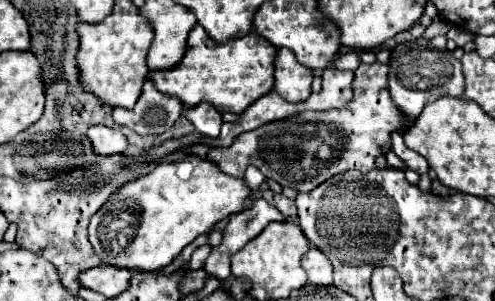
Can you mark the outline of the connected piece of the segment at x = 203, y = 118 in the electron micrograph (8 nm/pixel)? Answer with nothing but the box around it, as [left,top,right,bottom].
[184,102,222,138]

